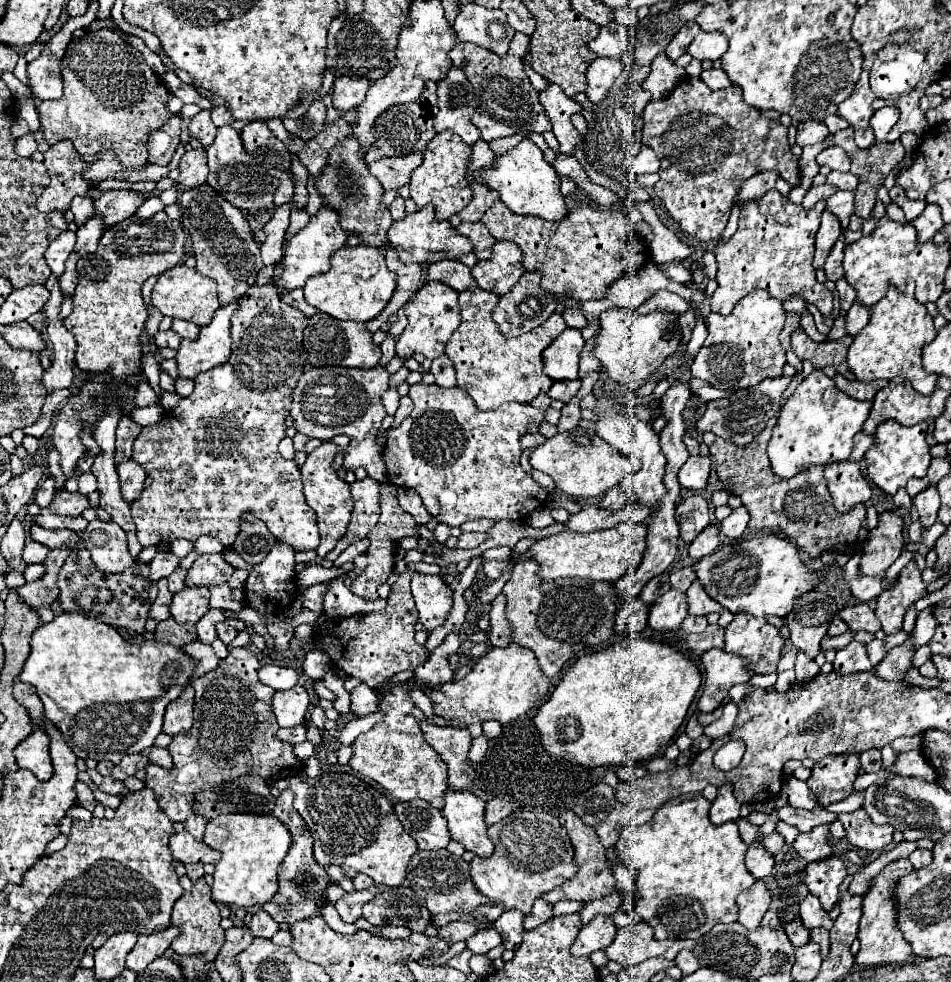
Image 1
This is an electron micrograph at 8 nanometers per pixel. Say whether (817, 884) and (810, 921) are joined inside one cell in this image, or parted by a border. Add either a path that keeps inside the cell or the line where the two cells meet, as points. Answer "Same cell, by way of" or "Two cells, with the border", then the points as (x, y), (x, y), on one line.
Two cells, with the border (809, 894), (818, 897), (820, 903), (822, 904), (822, 907), (828, 912)

